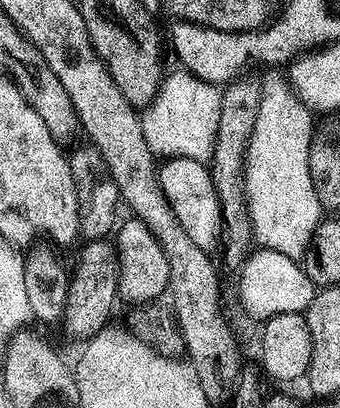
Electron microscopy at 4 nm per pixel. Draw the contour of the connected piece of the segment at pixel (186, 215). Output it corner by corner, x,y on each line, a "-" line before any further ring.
173,157
161,162
158,170
160,187
172,207
176,211
176,219
180,219
180,227
196,247
207,251
221,246
224,241
224,226
222,223
222,204
216,195
216,187
212,183
209,168
203,162
187,157

